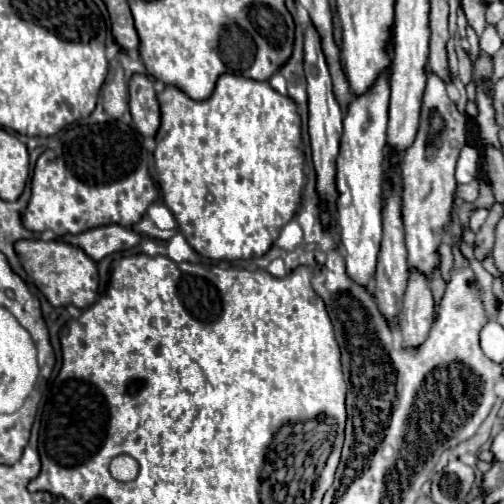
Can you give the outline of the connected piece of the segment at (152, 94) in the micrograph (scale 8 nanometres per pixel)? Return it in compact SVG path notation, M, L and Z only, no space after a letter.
M134 74L130 80L130 112L138 132L154 138L160 128L160 104L154 82L146 74Z

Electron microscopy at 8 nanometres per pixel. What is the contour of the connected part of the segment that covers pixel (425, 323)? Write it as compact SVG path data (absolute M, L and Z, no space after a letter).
M410 268L410 278L402 298L402 312L400 312L404 346L418 346L420 342L424 342L432 320L434 320L434 298L428 278L424 272Z

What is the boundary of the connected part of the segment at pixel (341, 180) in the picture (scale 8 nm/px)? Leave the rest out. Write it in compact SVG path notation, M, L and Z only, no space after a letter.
M392 64L378 74L374 84L364 92L358 94L346 110L344 116L344 134L340 140L340 154L336 162L336 212L338 212L338 228L340 228L340 240L344 246L344 258L346 258L346 272L352 280L356 280L362 286L370 284L370 278L376 270L376 256L380 250L382 240L382 186L384 186L384 154L388 148L386 140L386 124L388 124L388 98L390 98L390 70Z

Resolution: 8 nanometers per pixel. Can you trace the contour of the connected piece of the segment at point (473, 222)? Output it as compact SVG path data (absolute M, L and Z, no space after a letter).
M478 208L469 218L469 228L475 233L480 230L482 224L486 221L488 212L487 209Z

